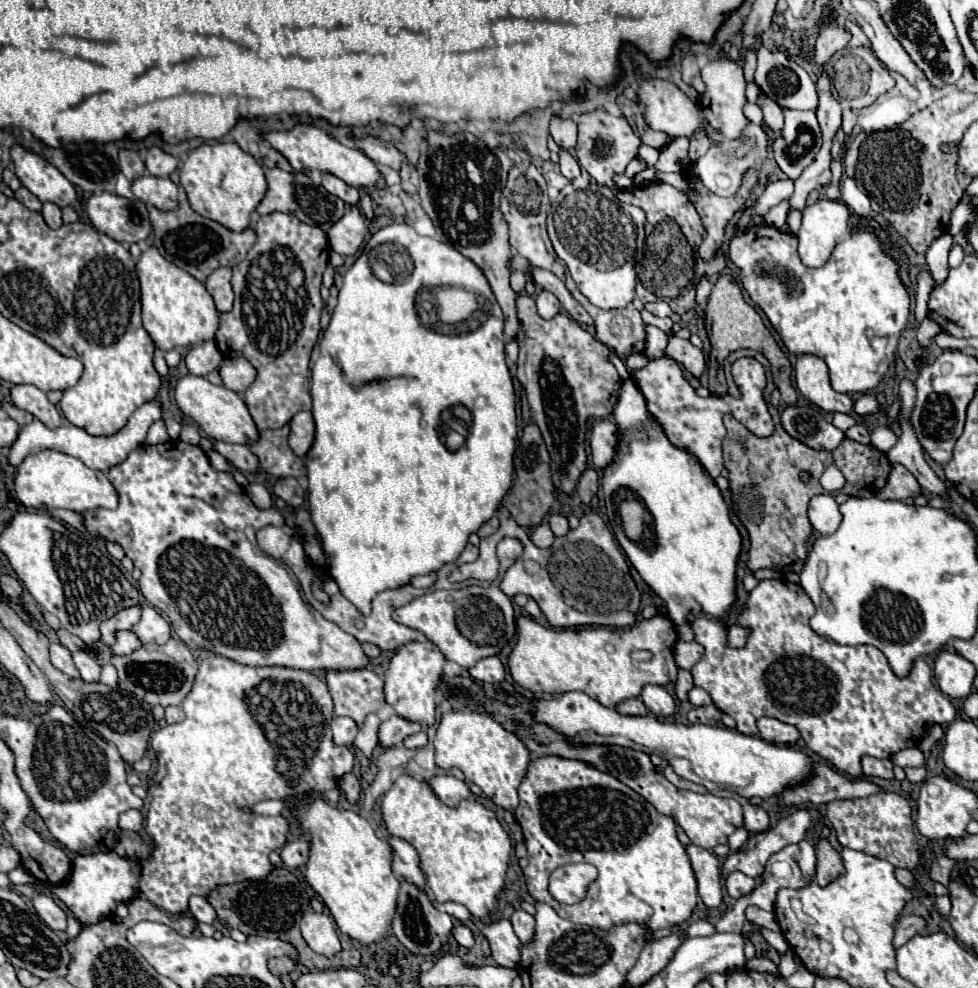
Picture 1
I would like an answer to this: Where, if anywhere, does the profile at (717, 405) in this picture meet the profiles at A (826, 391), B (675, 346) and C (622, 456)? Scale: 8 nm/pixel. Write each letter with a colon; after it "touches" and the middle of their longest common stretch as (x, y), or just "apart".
A: apart
B: touches (672, 359)
C: touches (672, 442)

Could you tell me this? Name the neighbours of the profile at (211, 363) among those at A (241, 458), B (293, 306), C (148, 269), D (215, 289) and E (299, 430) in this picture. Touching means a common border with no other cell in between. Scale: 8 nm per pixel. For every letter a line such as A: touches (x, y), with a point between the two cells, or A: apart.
A: apart
B: touches (218, 348)
C: touches (198, 344)
D: apart
E: apart

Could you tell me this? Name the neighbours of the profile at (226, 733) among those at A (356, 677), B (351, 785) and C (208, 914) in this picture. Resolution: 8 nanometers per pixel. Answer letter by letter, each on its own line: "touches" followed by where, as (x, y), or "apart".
A: touches (330, 697)
B: touches (343, 776)
C: touches (191, 897)

